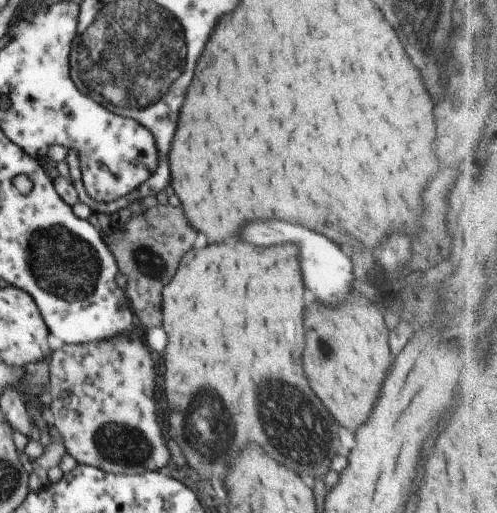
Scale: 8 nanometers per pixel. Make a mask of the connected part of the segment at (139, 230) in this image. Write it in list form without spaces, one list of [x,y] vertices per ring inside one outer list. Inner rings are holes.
[[[159,204],[142,215],[133,215],[126,224],[116,224],[110,237],[102,237],[116,259],[118,271],[127,277],[127,286],[123,290],[130,301],[137,325],[142,331],[161,326],[162,289],[171,281],[181,257],[193,247],[197,239],[197,231],[187,225],[183,209]]]

